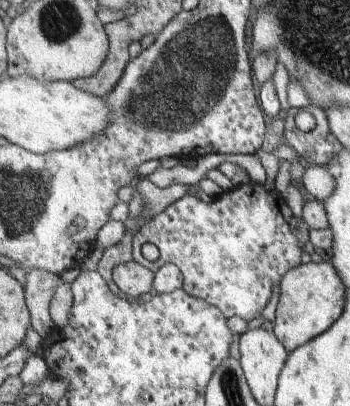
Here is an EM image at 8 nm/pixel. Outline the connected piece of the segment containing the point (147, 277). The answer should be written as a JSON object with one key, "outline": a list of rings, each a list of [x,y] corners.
{"outline":[[[135,259],[119,263],[113,271],[116,286],[129,296],[144,298],[154,288],[155,272]]]}

